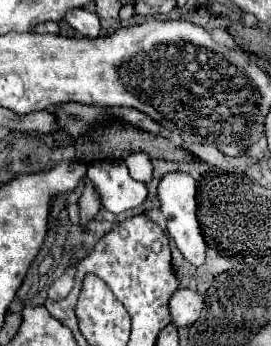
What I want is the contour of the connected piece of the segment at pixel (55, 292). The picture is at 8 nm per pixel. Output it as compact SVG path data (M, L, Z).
M70 266L66 270L66 274L52 284L52 288L48 292L48 298L50 300L62 300L72 290L72 284L74 284L74 266Z

